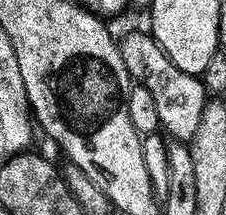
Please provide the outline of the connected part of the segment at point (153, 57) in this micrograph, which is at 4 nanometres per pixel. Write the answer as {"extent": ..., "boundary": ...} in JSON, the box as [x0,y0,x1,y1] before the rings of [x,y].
{"extent":[120,33,204,139],"boundary":[[[149,33],[128,35],[126,39],[121,39],[120,49],[122,57],[126,59],[127,71],[135,79],[144,80],[148,92],[152,92],[152,96],[156,100],[159,123],[163,127],[167,126],[178,137],[175,139],[189,139],[194,133],[196,124],[202,119],[204,105],[204,97],[202,98],[203,83],[195,75],[186,74],[180,68],[172,66],[170,57]]]}

